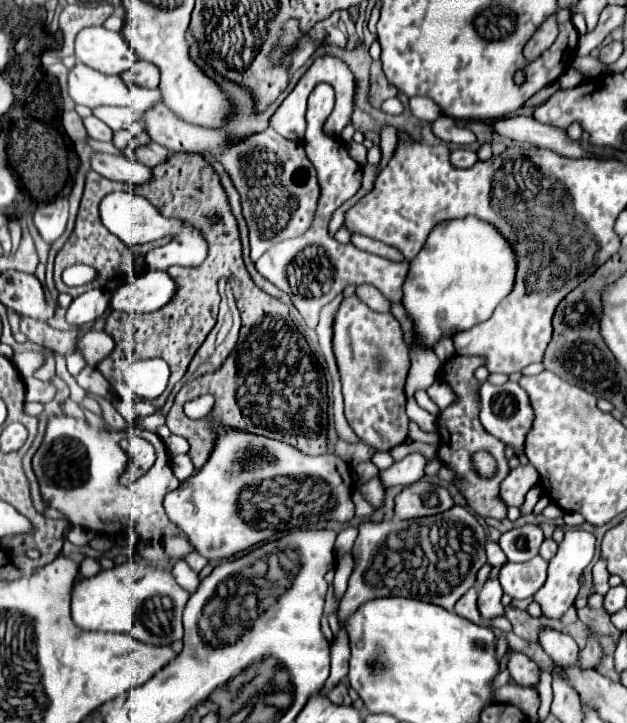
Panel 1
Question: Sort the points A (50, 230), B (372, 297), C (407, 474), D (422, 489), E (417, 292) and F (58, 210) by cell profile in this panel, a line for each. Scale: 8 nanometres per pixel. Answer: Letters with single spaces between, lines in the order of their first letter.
A F
B
C
D
E

